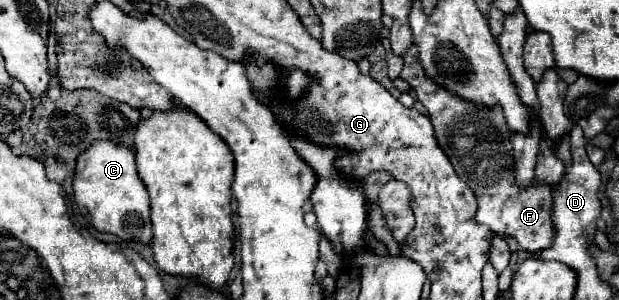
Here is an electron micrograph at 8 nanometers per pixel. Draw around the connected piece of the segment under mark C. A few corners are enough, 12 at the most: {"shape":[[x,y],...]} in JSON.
{"shape":[[96,140],[76,158],[75,201],[100,232],[148,244],[134,152]]}

